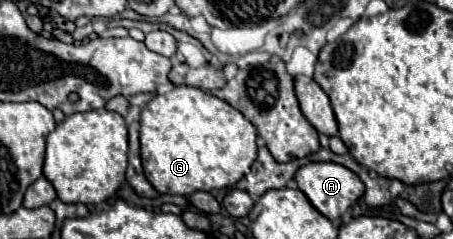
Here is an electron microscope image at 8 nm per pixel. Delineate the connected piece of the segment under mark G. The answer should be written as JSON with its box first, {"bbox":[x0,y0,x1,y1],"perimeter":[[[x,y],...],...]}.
{"bbox":[140,86,256,196],"perimeter":[[[176,86],[166,94],[156,94],[140,114],[140,152],[148,182],[162,194],[190,196],[198,190],[230,188],[250,172],[256,160],[256,128],[228,102],[192,86]]]}

